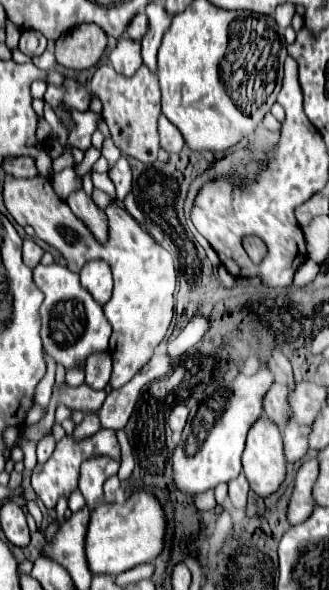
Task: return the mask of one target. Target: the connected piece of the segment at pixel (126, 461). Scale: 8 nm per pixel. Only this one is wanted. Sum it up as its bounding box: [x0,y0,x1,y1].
[117,430,135,481]

